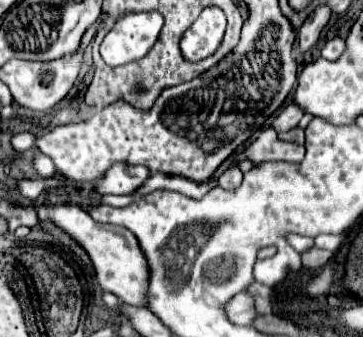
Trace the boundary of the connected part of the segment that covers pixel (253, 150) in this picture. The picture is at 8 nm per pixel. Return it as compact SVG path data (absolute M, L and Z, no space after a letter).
M274 127L262 129L258 137L246 147L246 151L238 157L234 157L234 163L240 159L248 157L252 163L262 163L262 161L292 161L300 163L304 157L304 145L282 141Z

